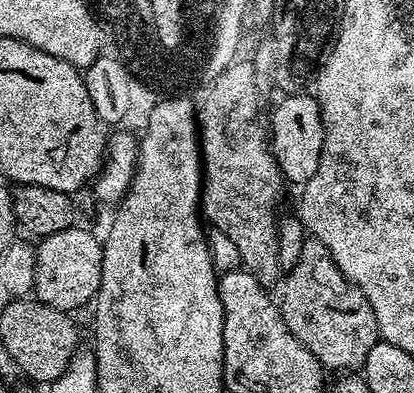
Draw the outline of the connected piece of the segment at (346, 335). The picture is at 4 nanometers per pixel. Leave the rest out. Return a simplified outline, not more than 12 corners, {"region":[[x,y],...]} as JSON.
{"region":[[309,237],[285,272],[292,337],[327,372],[365,368],[376,313]]}

